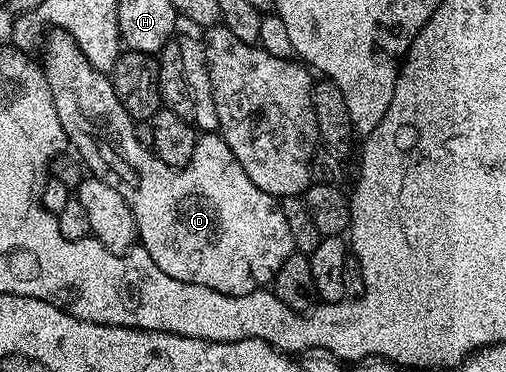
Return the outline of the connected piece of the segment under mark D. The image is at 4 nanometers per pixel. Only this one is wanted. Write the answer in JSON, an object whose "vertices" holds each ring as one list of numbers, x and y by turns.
{"vertices":[[53,28,43,38,43,49,44,78,46,83,50,83,50,95,54,99,54,107,58,111,58,123,62,123,62,131,67,144,75,150,91,176,102,179,102,183,107,183,109,187,114,187,114,191,118,191,118,195,122,195,122,199,126,199,126,203,130,203,132,214,136,220,139,244,150,255,150,259,154,259,154,263,158,263,158,267,162,267,162,271,166,271,166,275,170,275,174,279,182,279,182,283,198,283,202,287,210,287,214,291,226,295,246,295,271,286,278,275,278,267,282,267,282,263,286,263,286,259,294,251,290,223,286,223,286,215,282,211,280,201,271,197,266,191,262,191,262,187,257,187,250,179,250,175,246,175,246,171,242,171,242,163,238,163,238,159,234,159,234,151,230,151,230,147,224,142,224,138,220,136,219,132,200,133,194,147,194,159,190,159,190,163,186,163,186,167,171,169,169,165,162,163,162,159,158,159,151,149,142,147,142,143,138,143,137,136,134,135,132,116,128,114,126,107,122,107,112,86,111,76,107,72,100,72,88,62,86,55,79,49,74,38,61,29]]}

